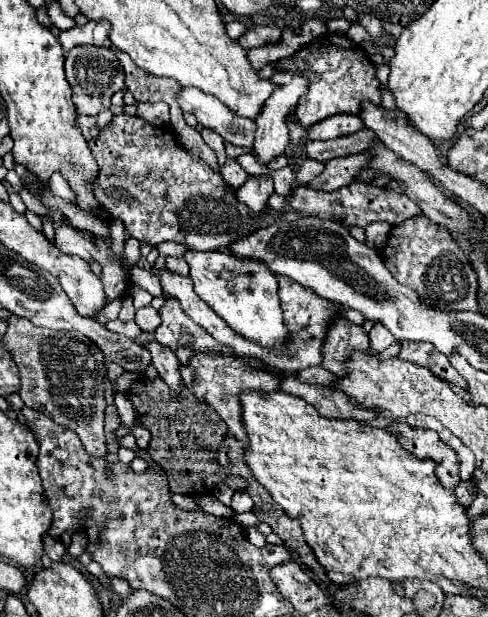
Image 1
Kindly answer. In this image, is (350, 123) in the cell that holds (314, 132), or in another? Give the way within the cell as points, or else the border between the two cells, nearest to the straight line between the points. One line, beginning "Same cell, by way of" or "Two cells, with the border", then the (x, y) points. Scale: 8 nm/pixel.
Same cell, by way of (331, 125)

